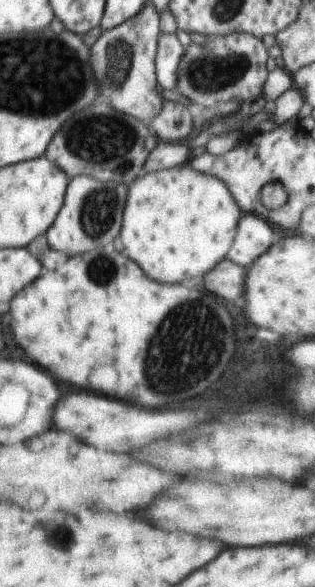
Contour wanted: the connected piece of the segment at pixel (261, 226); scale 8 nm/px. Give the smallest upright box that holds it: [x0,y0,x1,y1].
[227,214,274,269]

